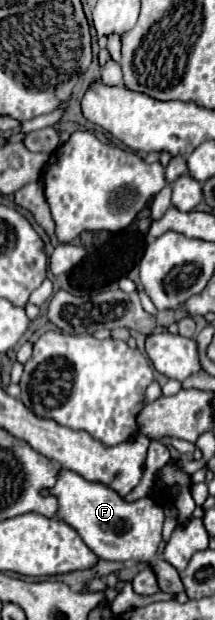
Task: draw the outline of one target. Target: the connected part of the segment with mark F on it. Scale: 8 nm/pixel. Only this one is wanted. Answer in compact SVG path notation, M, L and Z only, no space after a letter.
M62 470L58 474L56 486L50 488L52 494L58 498L58 518L68 522L86 542L86 546L104 560L118 560L118 562L144 562L148 564L158 580L162 592L184 592L184 584L180 572L166 560L158 556L158 546L162 542L162 524L164 524L164 510L152 498L140 498L136 502L122 500L112 488L98 482L82 480L76 472Z

